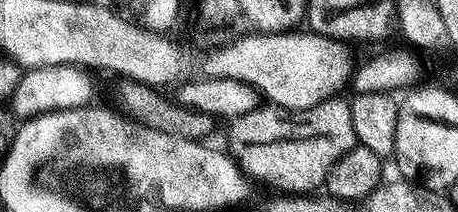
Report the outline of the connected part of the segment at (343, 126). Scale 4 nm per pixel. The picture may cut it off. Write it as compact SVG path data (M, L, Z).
M343 97L328 98L325 102L314 104L314 108L305 110L287 110L281 106L262 104L254 112L246 112L231 119L228 126L227 153L233 162L240 167L241 173L253 183L265 182L273 186L273 191L283 192L285 195L307 195L321 189L328 175L328 169L346 152L350 152L358 145L353 121L350 120L350 105L343 102Z

